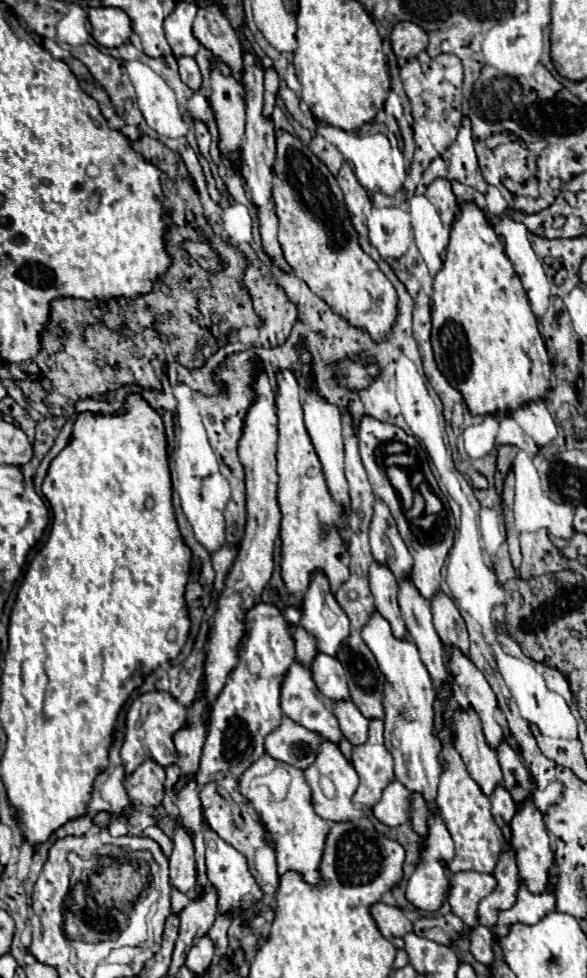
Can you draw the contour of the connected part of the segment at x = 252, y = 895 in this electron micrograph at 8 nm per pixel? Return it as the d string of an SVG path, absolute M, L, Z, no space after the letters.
M205 831L205 867L207 867L207 877L209 881L217 887L219 891L219 913L225 911L241 911L249 909L255 901L261 899L261 891L249 873L247 859L231 845L227 845L215 831Z

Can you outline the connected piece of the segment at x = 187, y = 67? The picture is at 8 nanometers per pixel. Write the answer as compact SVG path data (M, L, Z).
M179 57L177 63L179 63L179 73L181 73L183 83L187 87L191 87L193 91L199 91L203 81L201 81L201 71L199 71L195 59L193 57Z

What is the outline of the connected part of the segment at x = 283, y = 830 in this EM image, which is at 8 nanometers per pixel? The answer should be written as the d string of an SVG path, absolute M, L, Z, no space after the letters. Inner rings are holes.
M263 755L259 757L239 779L239 785L241 785L241 793L253 803L253 807L257 809L265 829L271 833L273 841L275 841L275 849L277 849L277 865L279 865L279 875L283 875L285 871L289 869L295 869L299 873L303 873L303 879L305 881L319 881L319 861L321 861L321 855L323 855L323 845L325 845L325 837L329 833L329 823L325 819L321 819L315 811L313 811L313 803L311 803L311 789L309 785L305 783L305 777L303 777L303 771L301 769L295 769L283 761L277 761L273 759L271 755ZM273 767L285 767L289 773L291 773L291 785L289 785L289 791L287 791L287 797L283 801L273 801L267 793L261 793L257 789L251 789L249 783L253 777L259 777L259 775L267 775L269 771L273 771Z

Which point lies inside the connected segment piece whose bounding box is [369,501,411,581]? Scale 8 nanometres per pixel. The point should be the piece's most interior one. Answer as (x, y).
(386, 544)

